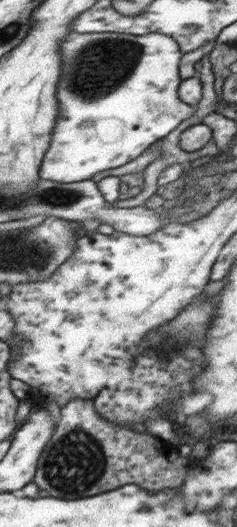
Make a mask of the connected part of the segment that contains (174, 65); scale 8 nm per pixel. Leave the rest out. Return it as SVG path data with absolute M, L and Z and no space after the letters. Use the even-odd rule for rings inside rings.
M75 31L68 34L60 42L62 71L56 92L59 103L57 124L52 130L49 152L45 153L39 169L40 178L62 183L89 180L97 172L123 166L141 156L154 142L173 132L183 120L189 120L196 110L182 101L175 90L175 74L179 74L179 60L183 55L177 44L174 38L165 34L135 36L117 32L83 34ZM141 60L157 60L157 66L161 66L157 68L161 74L157 74L155 84L147 86L147 98L141 98Z

